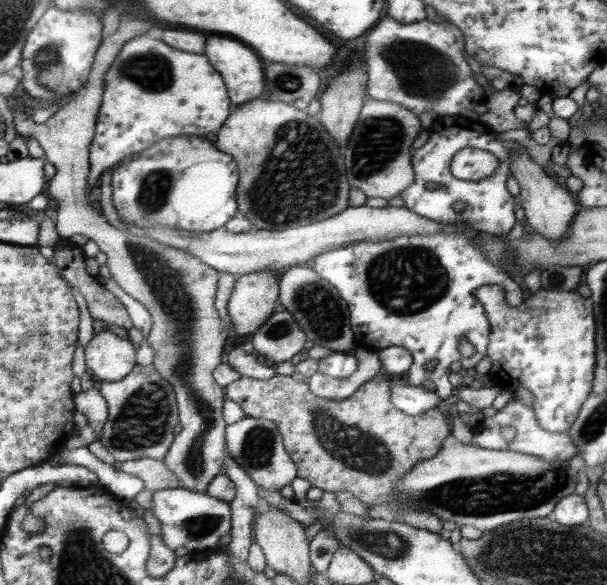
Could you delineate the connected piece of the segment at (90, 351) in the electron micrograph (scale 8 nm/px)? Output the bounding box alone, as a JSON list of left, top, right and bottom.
[85,329,137,382]

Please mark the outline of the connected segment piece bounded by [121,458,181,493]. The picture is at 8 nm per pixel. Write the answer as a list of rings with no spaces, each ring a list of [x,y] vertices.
[[[143,458],[137,461],[124,461],[121,470],[145,481],[145,488],[152,493],[181,486],[178,477],[167,469],[162,460]]]

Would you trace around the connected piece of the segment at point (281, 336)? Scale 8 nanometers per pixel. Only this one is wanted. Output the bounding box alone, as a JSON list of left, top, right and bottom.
[252,308,308,365]

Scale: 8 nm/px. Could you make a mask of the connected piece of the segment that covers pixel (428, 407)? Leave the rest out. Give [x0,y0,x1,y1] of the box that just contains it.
[390,384,442,416]

